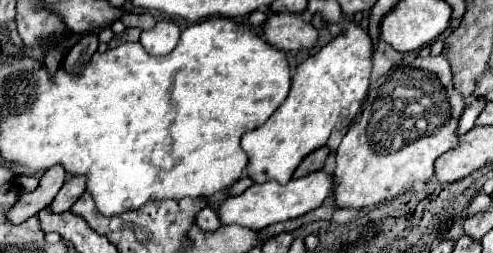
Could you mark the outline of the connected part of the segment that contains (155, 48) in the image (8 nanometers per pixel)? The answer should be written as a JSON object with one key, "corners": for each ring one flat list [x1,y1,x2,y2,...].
{"corners":[[159,21,151,31,143,31,139,43,151,55,167,55,179,41,179,27,171,21]]}

